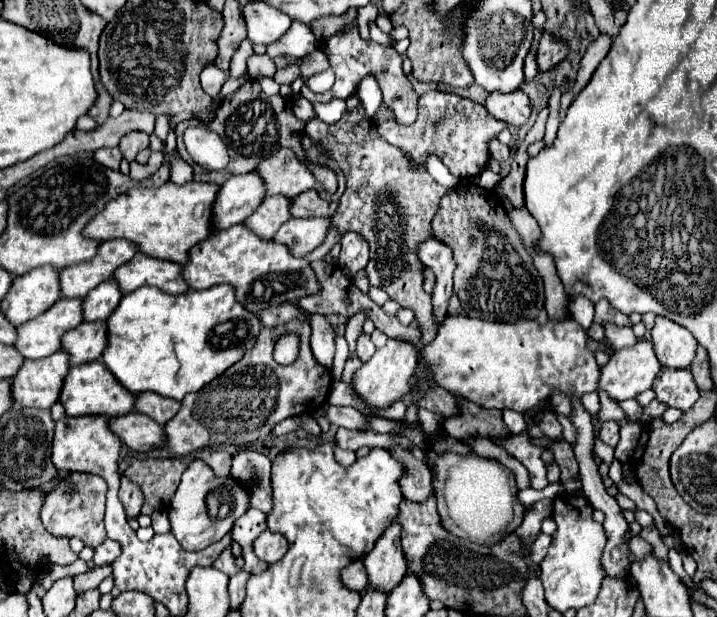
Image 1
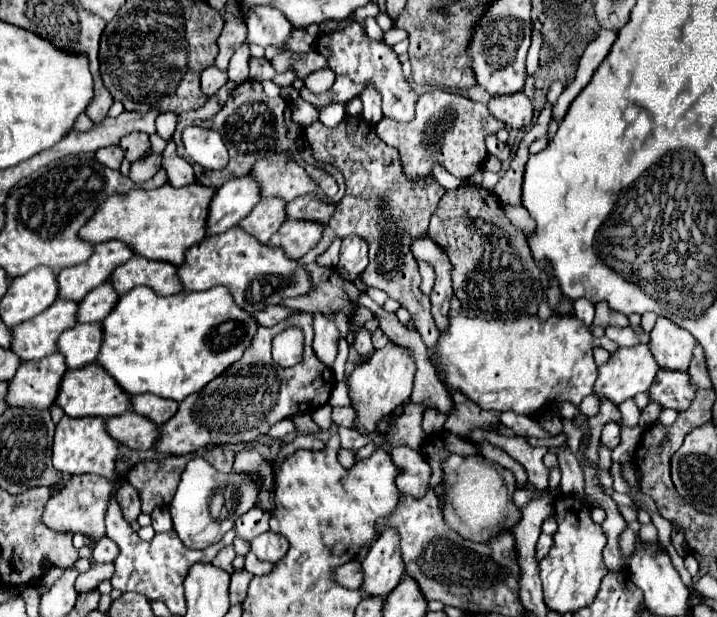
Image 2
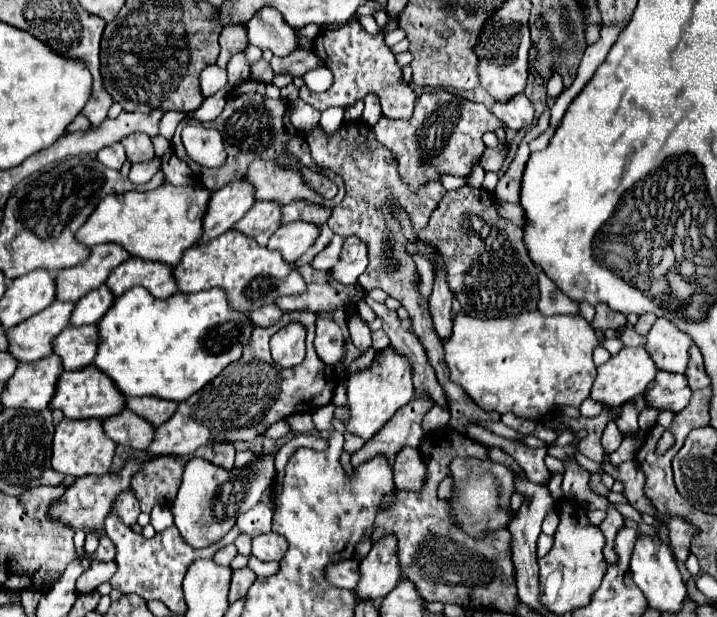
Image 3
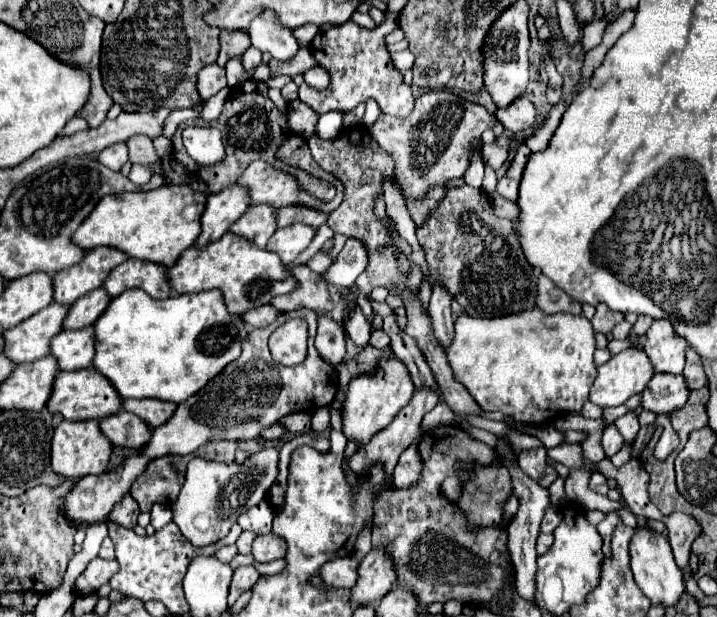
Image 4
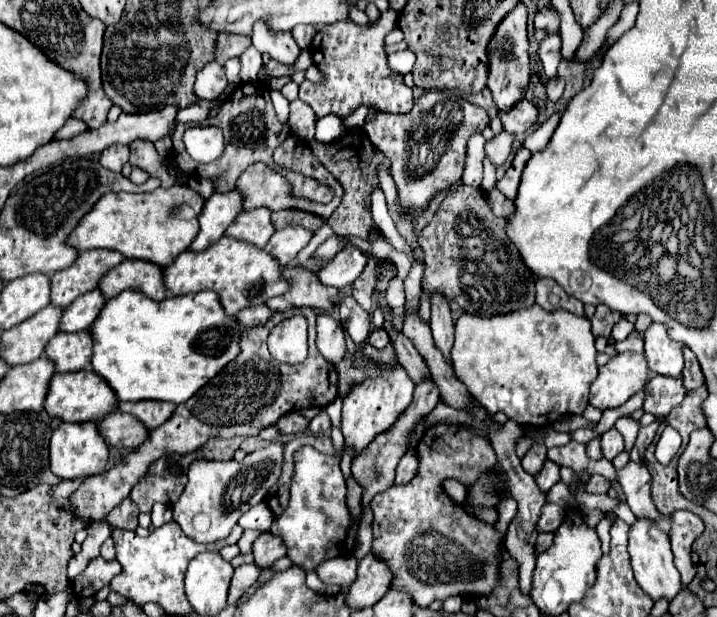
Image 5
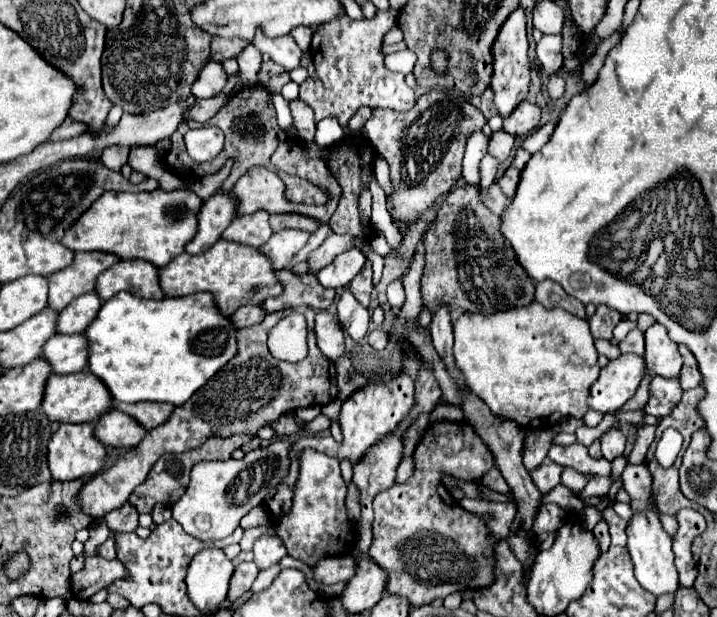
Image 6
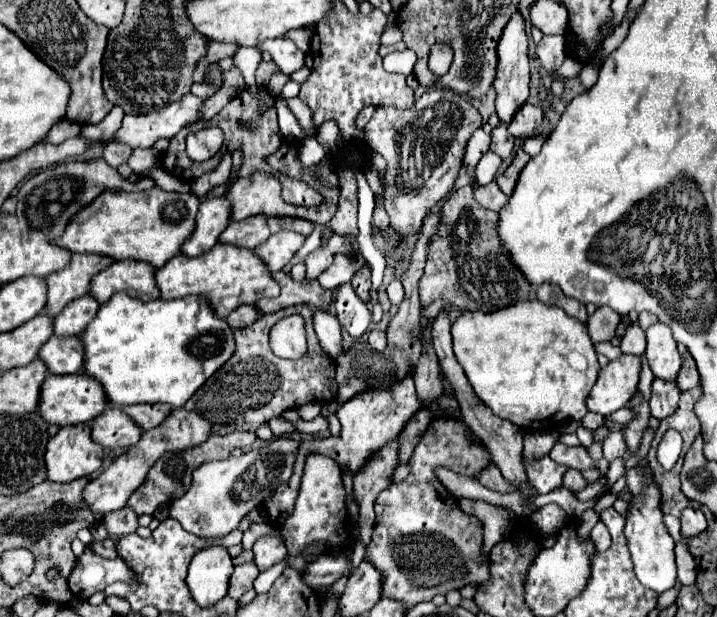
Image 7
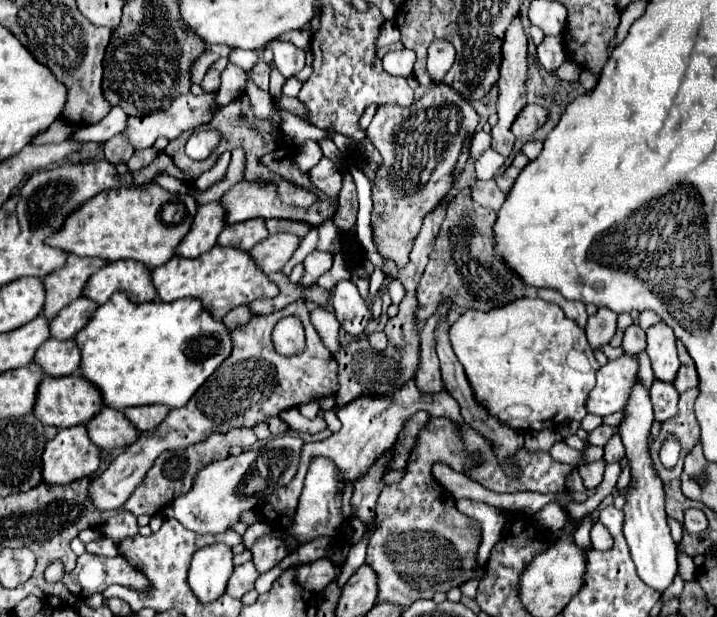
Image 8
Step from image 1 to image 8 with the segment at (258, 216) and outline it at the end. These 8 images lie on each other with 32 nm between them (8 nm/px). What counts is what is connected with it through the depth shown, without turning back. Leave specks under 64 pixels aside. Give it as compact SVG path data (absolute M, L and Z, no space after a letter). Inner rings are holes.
M246 220L244 224L232 224L232 228L224 228L216 244L232 246L238 250L250 250L266 236L268 236L268 230L264 228L264 220Z

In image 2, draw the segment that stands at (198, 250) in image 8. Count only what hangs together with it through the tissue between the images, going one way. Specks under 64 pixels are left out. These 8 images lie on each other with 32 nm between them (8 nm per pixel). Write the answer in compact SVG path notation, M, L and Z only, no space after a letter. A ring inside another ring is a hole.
M248 176L232 178L212 198L208 210L208 224L206 224L206 238L226 232L228 228L236 226L260 200L256 196L256 182L248 180Z

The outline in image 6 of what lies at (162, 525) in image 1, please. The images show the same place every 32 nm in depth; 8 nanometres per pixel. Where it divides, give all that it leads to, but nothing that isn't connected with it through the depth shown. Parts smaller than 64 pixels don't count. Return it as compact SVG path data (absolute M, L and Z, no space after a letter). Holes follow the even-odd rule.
M156 504L154 506L154 509L151 513L152 520L156 525L162 524L162 522L165 522L166 520L169 520L172 518L170 507L165 506L163 504Z

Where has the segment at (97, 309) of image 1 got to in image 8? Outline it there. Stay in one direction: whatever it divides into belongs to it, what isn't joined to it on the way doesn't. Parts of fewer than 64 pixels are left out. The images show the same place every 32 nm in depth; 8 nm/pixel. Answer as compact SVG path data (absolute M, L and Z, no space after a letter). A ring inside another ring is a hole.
M78 298L72 304L68 304L62 312L58 312L56 318L50 322L50 336L56 340L70 340L76 336L80 328L92 318L92 312L98 308L96 302L88 298Z

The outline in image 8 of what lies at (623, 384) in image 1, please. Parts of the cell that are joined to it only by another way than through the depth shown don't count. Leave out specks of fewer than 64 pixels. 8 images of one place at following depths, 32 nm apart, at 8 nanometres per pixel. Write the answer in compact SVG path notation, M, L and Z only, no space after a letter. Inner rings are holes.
M620 356L610 360L598 370L598 382L586 400L586 410L596 416L608 416L620 412L632 392L632 384L638 374L638 360L634 356Z

